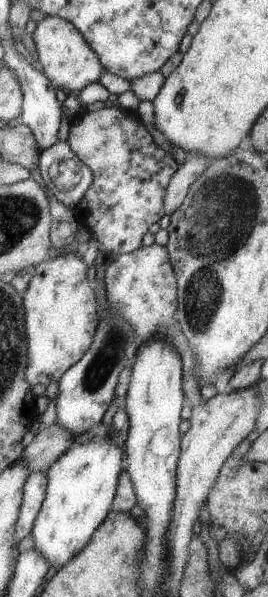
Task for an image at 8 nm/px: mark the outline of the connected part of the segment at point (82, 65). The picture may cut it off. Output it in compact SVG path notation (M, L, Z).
M42 16L33 33L30 34L35 43L37 59L43 69L43 75L52 85L61 86L70 93L82 91L87 85L99 81L103 67L85 39L69 21L56 16Z

